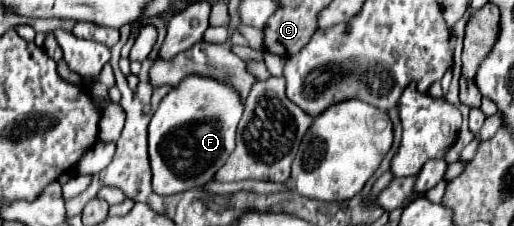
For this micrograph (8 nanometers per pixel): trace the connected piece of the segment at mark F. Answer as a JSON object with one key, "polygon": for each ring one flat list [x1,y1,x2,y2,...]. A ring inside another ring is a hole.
{"polygon":[[190,75,180,85,176,85,162,99,148,127,148,157,152,165,152,189,158,195,174,195,186,189,202,187,204,183,214,179,224,159,228,159,228,155,234,151,236,125,242,117,242,109,244,107,236,99,236,91,232,91,232,87,228,87,226,83,216,83,216,79,200,79,198,75]]}

